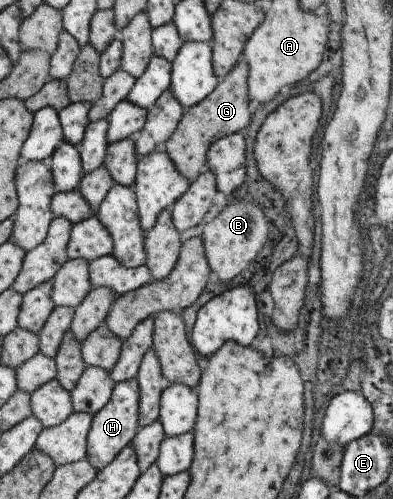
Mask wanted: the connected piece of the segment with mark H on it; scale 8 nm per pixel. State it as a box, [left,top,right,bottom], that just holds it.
[86,378,139,471]

